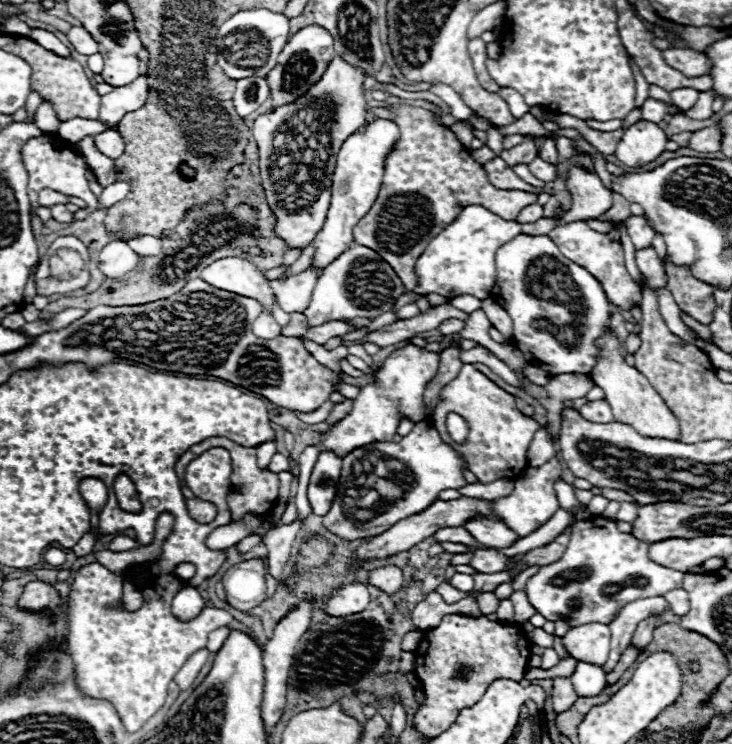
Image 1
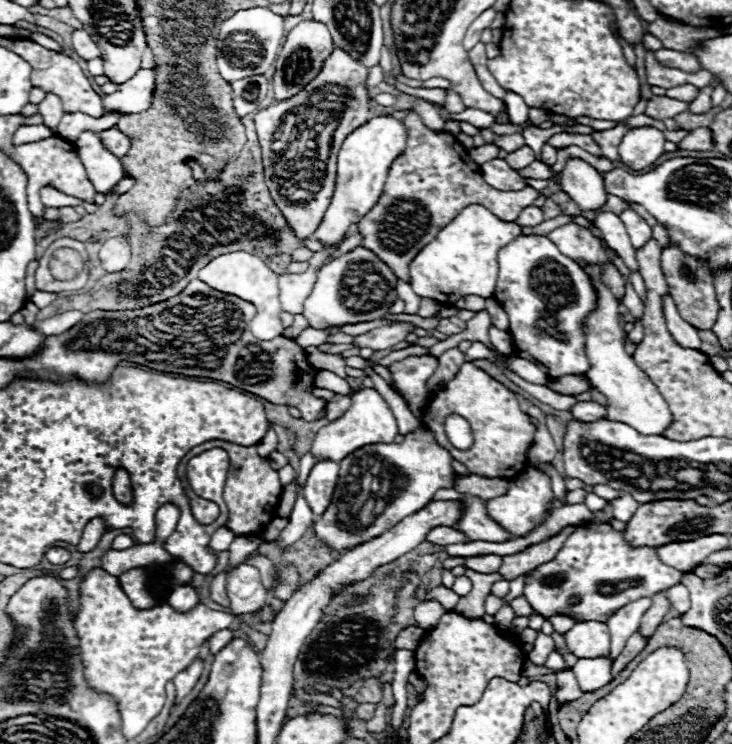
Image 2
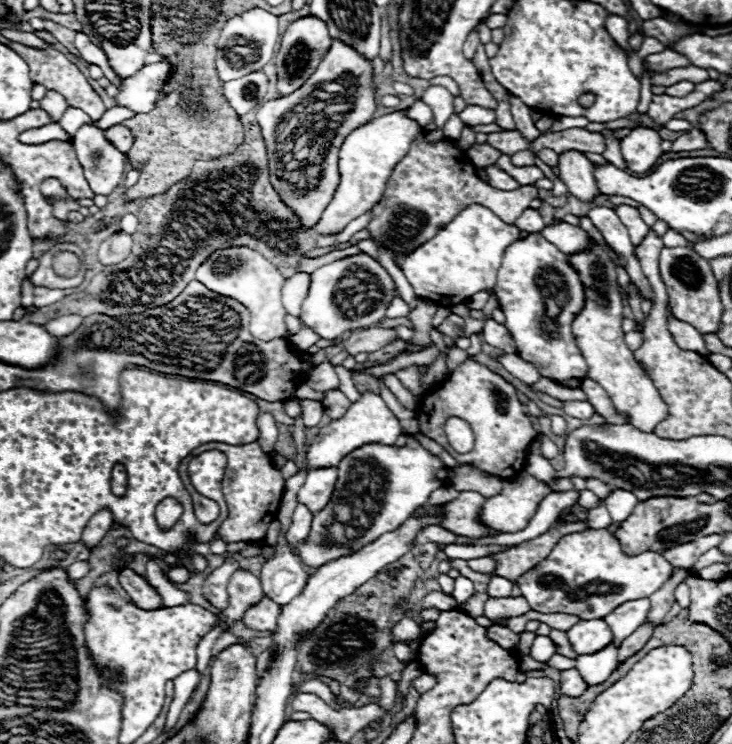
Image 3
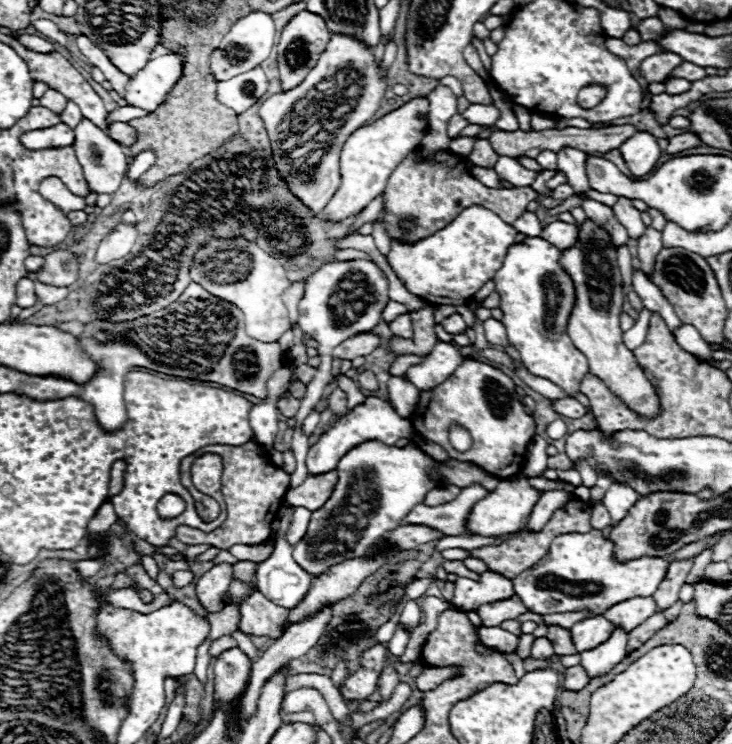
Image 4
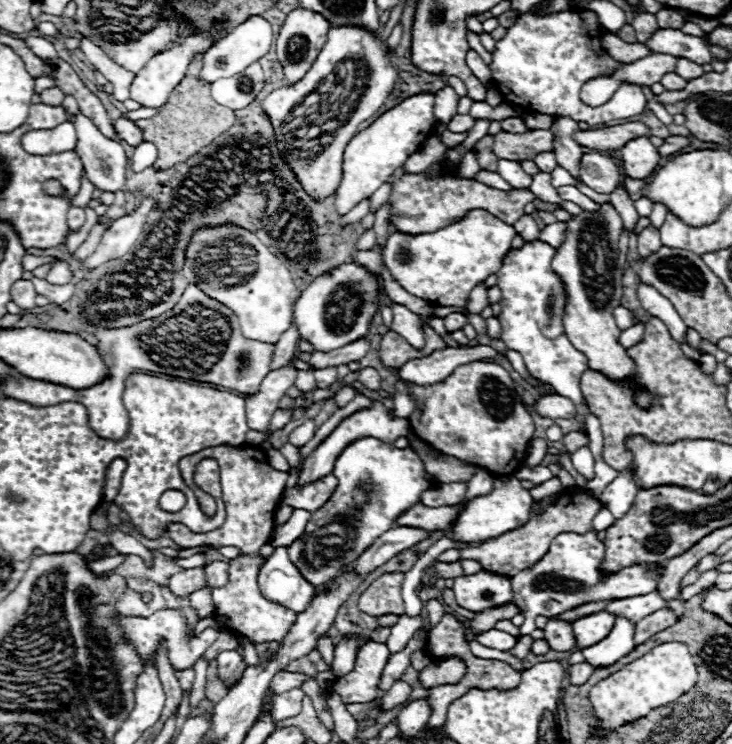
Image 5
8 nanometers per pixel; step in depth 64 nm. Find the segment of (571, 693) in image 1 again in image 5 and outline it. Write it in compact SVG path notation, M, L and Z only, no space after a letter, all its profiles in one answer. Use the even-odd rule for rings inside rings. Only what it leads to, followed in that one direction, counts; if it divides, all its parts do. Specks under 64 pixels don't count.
M582 662L582 664L574 664L574 666L570 666L568 668L568 678L570 678L570 684L584 684L590 676L592 676L592 672L594 672L594 668L590 666L590 664L586 664L586 662Z

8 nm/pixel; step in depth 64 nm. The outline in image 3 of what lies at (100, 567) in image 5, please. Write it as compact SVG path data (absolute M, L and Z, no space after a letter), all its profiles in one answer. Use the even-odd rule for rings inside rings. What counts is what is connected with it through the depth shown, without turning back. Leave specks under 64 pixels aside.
M78 560L78 562L74 562L74 564L70 564L70 566L68 566L68 574L70 574L70 578L72 578L72 580L84 578L88 572L90 572L90 564L88 564L88 562L84 562L84 560Z

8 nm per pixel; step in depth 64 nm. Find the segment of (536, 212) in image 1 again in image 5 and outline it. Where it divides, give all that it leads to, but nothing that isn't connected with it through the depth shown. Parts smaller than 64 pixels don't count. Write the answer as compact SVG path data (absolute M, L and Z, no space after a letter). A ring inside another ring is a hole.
M524 214L522 220L518 220L518 224L514 224L514 230L522 236L524 242L534 242L534 240L538 240L538 234L540 234L540 230L530 214Z

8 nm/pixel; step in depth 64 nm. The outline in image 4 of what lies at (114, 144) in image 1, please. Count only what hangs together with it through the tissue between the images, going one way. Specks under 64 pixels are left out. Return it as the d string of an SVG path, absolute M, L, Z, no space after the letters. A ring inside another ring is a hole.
M112 122L110 136L118 140L122 146L132 146L136 142L136 130L128 122Z

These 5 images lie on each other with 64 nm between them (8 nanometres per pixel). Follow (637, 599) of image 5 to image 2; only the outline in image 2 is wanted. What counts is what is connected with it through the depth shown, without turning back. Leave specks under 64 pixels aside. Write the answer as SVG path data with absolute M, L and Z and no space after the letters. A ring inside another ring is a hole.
M640 598L636 602L630 602L630 604L618 608L618 612L614 612L606 620L606 624L610 628L610 636L612 636L612 644L610 644L612 658L616 658L620 654L626 640L640 628L640 620L642 620L644 612L650 608L650 604L652 604L650 598Z

